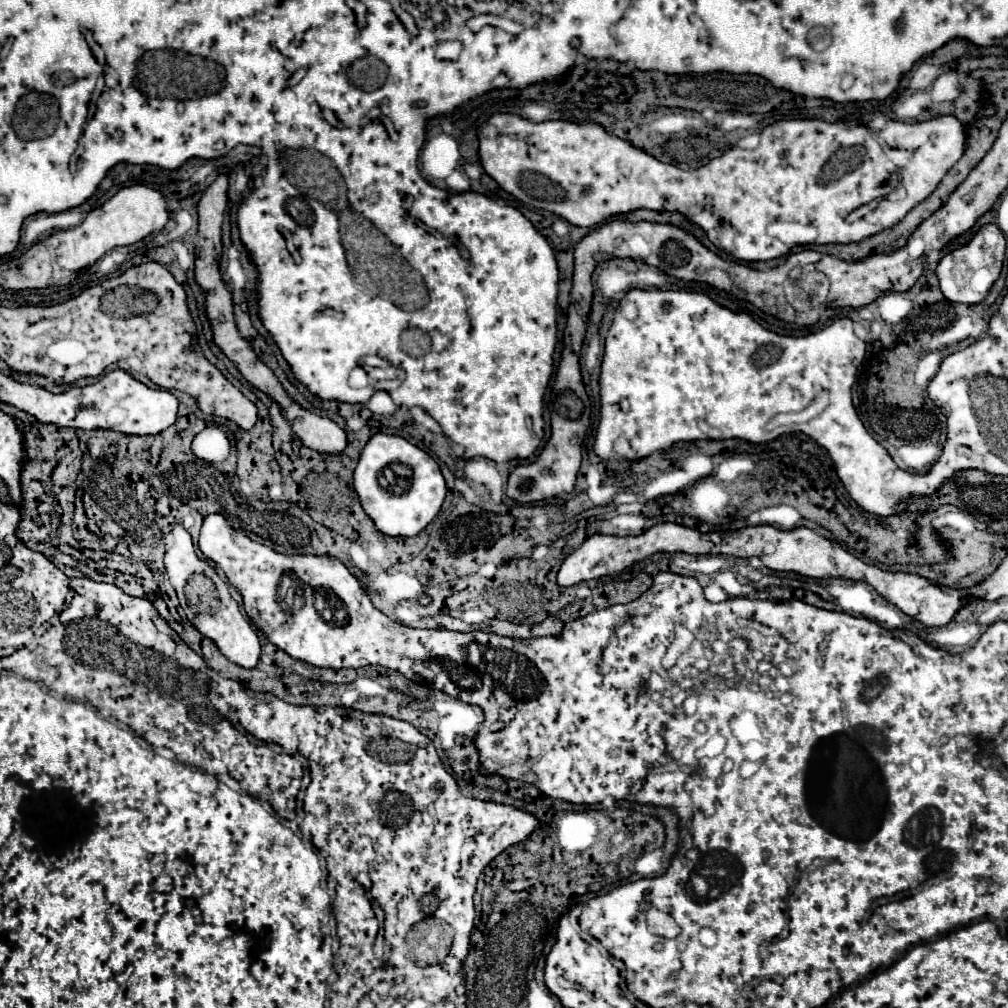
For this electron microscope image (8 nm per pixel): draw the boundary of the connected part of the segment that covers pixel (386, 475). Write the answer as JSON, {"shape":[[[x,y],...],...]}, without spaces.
{"shape":[[[376,434],[364,446],[354,470],[354,488],[364,512],[386,536],[416,536],[440,512],[446,498],[446,482],[438,462],[402,436]]]}

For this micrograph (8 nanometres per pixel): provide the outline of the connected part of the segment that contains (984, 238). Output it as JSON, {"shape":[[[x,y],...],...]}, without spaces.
{"shape":[[[984,224],[966,246],[960,246],[948,252],[936,266],[936,276],[940,282],[940,290],[950,302],[964,302],[964,304],[978,304],[988,294],[990,286],[998,280],[1002,272],[1006,252],[1006,240],[996,224]]]}

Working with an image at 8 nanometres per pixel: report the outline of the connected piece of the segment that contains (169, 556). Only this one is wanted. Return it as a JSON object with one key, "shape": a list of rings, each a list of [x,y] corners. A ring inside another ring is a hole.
{"shape":[[[176,524],[166,538],[166,554],[164,566],[170,578],[170,584],[178,592],[178,600],[182,610],[186,612],[188,620],[210,640],[216,642],[220,652],[234,664],[242,668],[254,668],[260,658],[260,642],[248,620],[242,616],[238,602],[230,596],[226,582],[216,574],[216,570],[206,562],[200,560],[190,534]]]}

